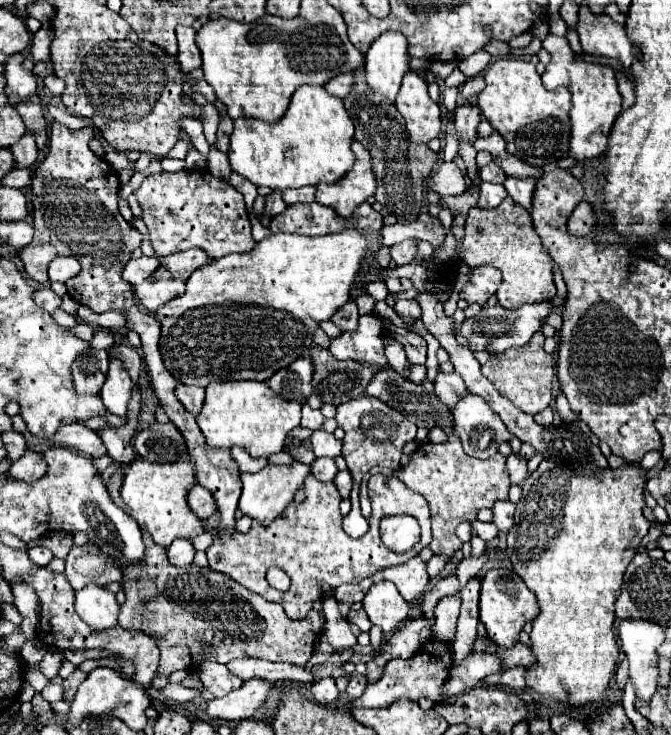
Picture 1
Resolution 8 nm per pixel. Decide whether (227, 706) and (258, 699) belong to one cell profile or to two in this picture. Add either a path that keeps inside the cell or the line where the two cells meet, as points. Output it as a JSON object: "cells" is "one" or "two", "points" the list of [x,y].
{"cells":"one","points":[[243,703]]}

